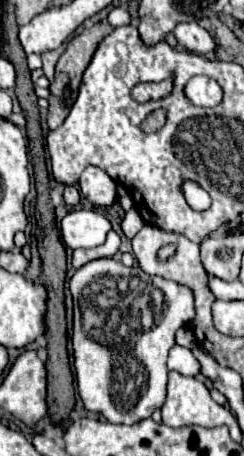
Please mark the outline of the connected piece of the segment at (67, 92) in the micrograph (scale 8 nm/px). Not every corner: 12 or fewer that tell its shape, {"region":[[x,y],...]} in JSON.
{"region":[[94,24],[68,42],[50,84],[50,130],[66,120],[90,56],[114,28]]}

